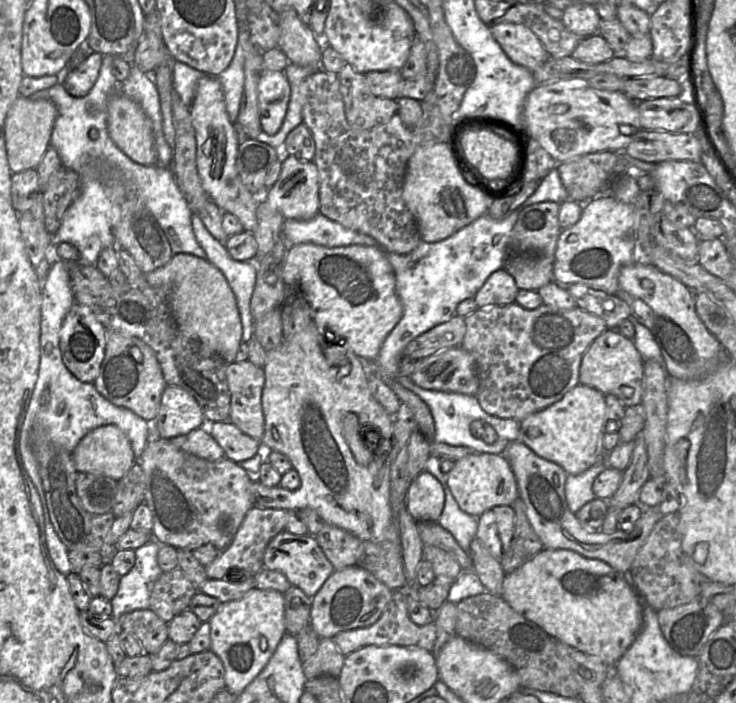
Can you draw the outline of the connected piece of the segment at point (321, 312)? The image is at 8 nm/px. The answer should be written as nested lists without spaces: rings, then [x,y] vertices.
[[[302,243],[291,246],[285,259],[283,267],[283,281],[286,287],[297,287],[302,296],[308,302],[311,309],[311,319],[317,326],[321,334],[325,334],[327,339],[330,339],[330,334],[334,334],[335,337],[343,338],[353,352],[360,358],[365,358],[368,361],[374,362],[378,357],[381,347],[394,327],[400,321],[403,314],[403,306],[396,293],[396,281],[395,274],[392,265],[386,258],[386,256],[374,247],[362,246],[362,245],[348,245],[340,247],[324,247],[312,243]]]

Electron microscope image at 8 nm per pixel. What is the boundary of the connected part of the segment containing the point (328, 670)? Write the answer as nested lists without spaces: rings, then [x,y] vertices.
[[[332,638],[320,640],[317,651],[303,663],[303,671],[307,680],[330,675],[338,677],[341,673],[345,656],[339,651]]]

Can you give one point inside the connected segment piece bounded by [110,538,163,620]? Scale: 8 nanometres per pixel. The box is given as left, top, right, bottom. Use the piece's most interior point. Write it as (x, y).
(133, 593)

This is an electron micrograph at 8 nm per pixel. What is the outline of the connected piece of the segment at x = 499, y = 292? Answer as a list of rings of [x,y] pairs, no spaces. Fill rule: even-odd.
[[[503,268],[488,277],[473,299],[479,308],[505,306],[515,303],[519,290],[514,278]]]

